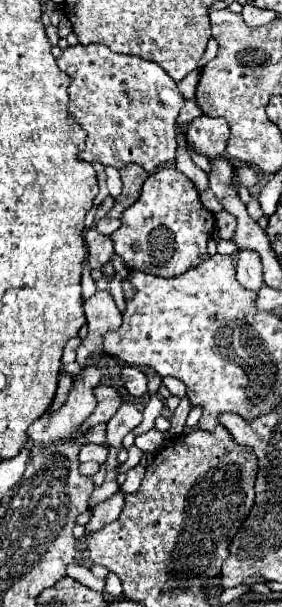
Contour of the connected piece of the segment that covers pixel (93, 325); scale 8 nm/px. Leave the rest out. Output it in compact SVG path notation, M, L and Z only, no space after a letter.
M98 290L90 300L86 300L84 312L88 320L88 336L82 340L76 360L80 364L90 364L96 360L98 352L104 352L104 334L122 326L122 314L108 290Z

